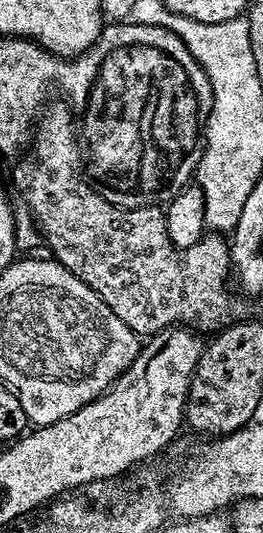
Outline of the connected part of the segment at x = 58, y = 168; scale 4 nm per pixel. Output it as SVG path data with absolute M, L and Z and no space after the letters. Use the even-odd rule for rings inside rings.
M67 106L64 107L56 107L53 111L45 110L43 114L39 116L30 144L30 151L36 154L36 159L26 160L16 171L16 183L24 190L22 201L33 211L33 217L36 220L37 226L40 228L43 242L46 244L46 247L48 243L49 249L52 250L49 251L51 258L61 263L70 273L74 273L74 277L81 279L90 289L97 291L102 297L102 301L106 301L106 305L109 309L114 313L118 313L118 317L122 317L122 321L126 321L126 325L130 325L130 329L141 337L151 337L158 331L166 331L177 325L187 325L189 328L195 329L200 333L205 333L204 331L217 333L224 330L225 327L241 322L241 320L245 318L243 303L245 300L241 298L235 290L232 292L231 289L228 288L228 275L230 279L230 272L233 270L232 252L230 250L229 240L225 238L223 234L208 233L194 245L190 245L189 247L176 247L170 241L170 234L167 233L165 212L161 210L159 206L153 205L150 207L127 208L123 205L117 205L111 198L108 198L109 200L103 199L103 197L84 180L84 175L80 172L80 159L82 163L82 143L78 138L77 128L74 126L73 112L69 110Z

